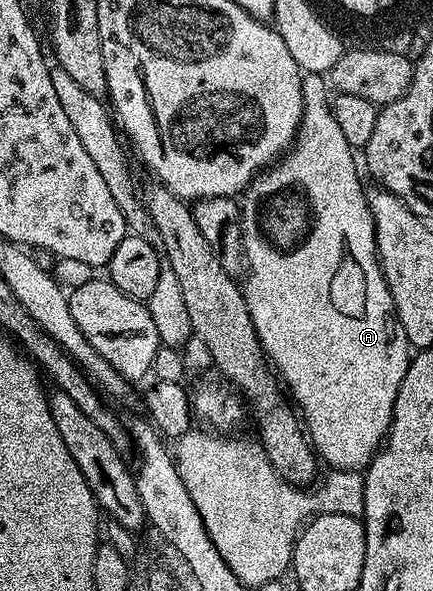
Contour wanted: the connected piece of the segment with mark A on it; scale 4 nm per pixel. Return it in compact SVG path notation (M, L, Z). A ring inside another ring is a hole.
M310 75L303 80L303 111L298 136L295 137L293 145L277 161L263 169L241 194L240 222L242 251L245 254L244 276L246 275L246 281L241 282L241 287L244 299L248 303L248 311L252 315L258 341L262 344L263 354L267 362L276 370L277 376L284 382L304 422L304 428L310 438L310 444L314 446L315 454L325 464L327 461L327 466L334 469L362 471L382 448L386 436L390 433L396 395L400 391L400 383L404 383L404 375L410 366L412 347L408 343L408 335L404 335L404 327L400 327L400 319L394 306L394 296L388 291L388 283L382 274L370 198L367 190L362 190L362 177L358 174L357 163L354 162L356 149L348 143L348 139L344 139L344 131L340 131L340 123L336 123L332 97L329 92L326 94L325 84L327 85L327 82L318 75Z

